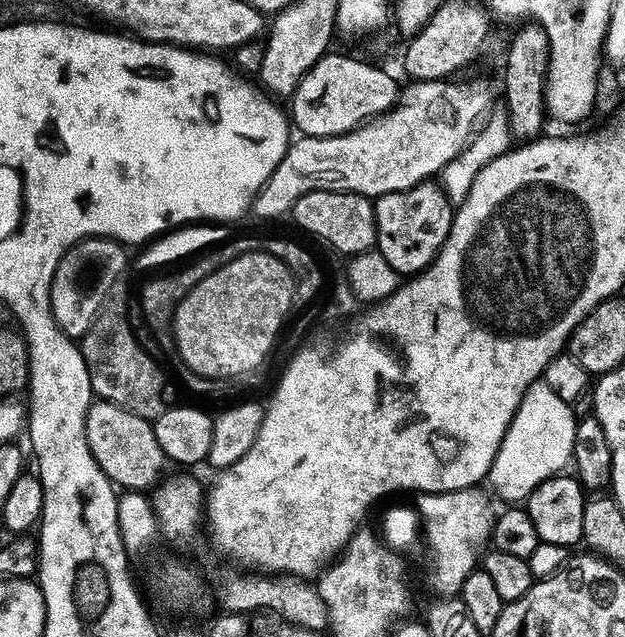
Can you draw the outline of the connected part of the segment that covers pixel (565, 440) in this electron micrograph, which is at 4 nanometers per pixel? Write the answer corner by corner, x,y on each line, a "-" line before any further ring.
537,382
528,387
514,422
498,450
498,458
488,473
487,483
492,484
491,491
501,501
527,501
528,496
542,486
542,482
561,475
567,469
564,467
573,463
578,416
572,411
573,405
562,402
562,398
558,398
548,384

